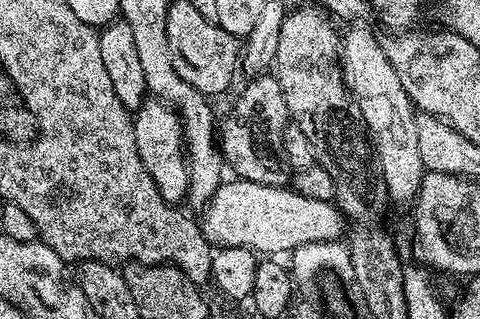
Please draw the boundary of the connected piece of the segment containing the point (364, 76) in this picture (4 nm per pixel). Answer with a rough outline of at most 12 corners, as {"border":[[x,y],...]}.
{"border":[[376,31],[343,32],[358,101],[389,200],[411,204],[425,167],[412,98]]}

